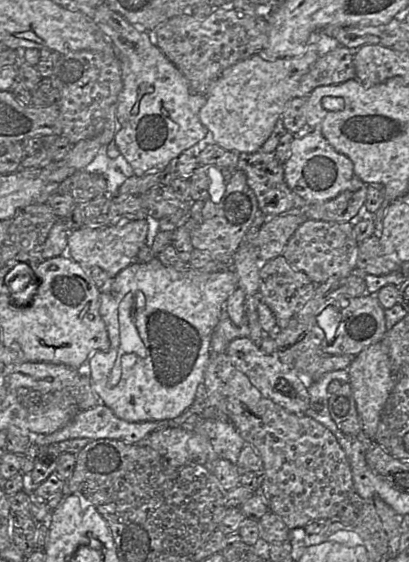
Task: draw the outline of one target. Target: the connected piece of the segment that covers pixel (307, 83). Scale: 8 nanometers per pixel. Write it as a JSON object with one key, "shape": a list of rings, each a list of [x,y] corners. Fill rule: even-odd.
{"shape":[[[338,45],[327,54],[319,57],[301,78],[294,98],[307,98],[317,87],[337,85],[356,79],[353,63],[354,50]]]}

